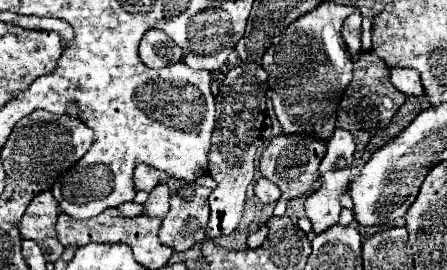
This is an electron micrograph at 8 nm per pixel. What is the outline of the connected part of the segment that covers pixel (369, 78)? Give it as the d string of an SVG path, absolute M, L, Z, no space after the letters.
M360 52L360 58L354 62L354 76L350 86L344 90L344 96L340 100L338 108L338 128L344 128L352 132L354 142L356 142L356 158L362 156L366 144L370 138L386 128L386 124L392 120L392 116L398 112L398 108L404 104L406 96L396 90L390 80L388 80L388 66L384 60L380 60L374 52Z

